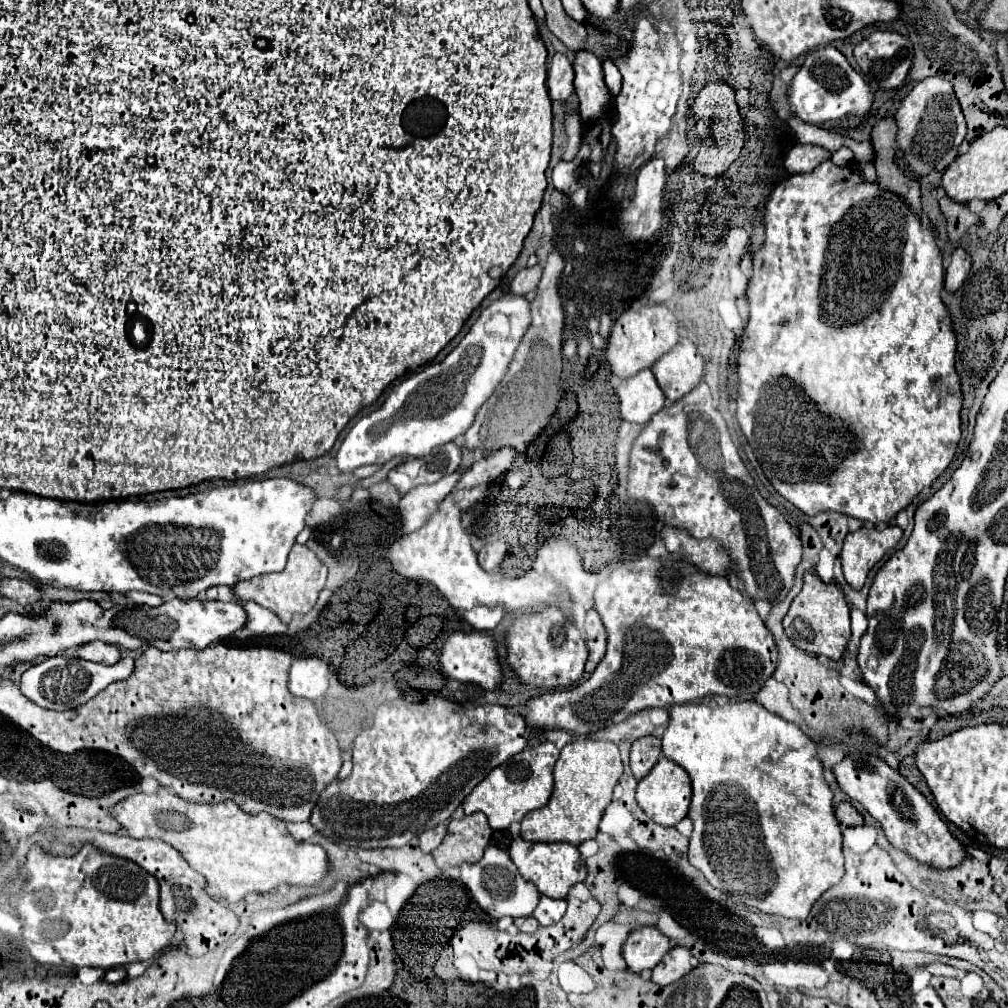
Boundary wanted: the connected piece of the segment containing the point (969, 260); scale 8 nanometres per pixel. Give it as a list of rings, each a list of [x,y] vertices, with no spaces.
[[[963,247],[953,249],[951,263],[947,267],[947,277],[945,277],[945,289],[949,293],[955,293],[965,283],[965,279],[971,273],[971,265],[973,265],[973,257],[967,249]]]

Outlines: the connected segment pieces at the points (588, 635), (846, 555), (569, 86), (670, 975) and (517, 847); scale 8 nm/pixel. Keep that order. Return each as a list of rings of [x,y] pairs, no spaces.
[[[595,609],[587,611],[585,641],[589,647],[589,659],[585,665],[585,673],[589,675],[597,667],[597,663],[605,657],[605,647],[607,647],[607,631],[605,631],[605,625]]]
[[[865,525],[865,527],[857,529],[855,533],[847,533],[845,545],[843,545],[843,551],[841,551],[841,563],[843,563],[843,573],[845,573],[847,583],[855,589],[861,589],[869,571],[871,571],[871,567],[887,553],[887,549],[891,549],[899,543],[901,535],[903,535],[903,529],[897,527],[897,525],[887,525],[883,529]]]
[[[555,53],[551,59],[551,67],[547,73],[547,87],[549,87],[549,97],[565,101],[573,93],[573,65],[563,53]]]
[[[675,945],[667,955],[665,959],[661,959],[661,963],[653,969],[653,981],[657,985],[669,985],[677,979],[681,979],[689,969],[691,969],[691,951],[683,945]]]
[[[515,837],[511,841],[509,855],[517,865],[519,873],[527,881],[533,881],[539,893],[553,899],[563,899],[573,883],[585,879],[585,865],[579,857],[577,847],[571,843],[531,843],[531,841],[525,841],[523,837]]]

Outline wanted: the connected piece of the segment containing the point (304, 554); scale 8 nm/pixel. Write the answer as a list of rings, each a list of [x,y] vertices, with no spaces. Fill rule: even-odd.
[[[295,543],[289,553],[285,571],[267,573],[267,575],[247,579],[245,583],[237,583],[233,587],[233,595],[239,603],[247,603],[247,601],[259,603],[261,607],[273,611],[287,625],[295,613],[307,613],[315,607],[317,597],[325,585],[325,579],[327,579],[327,567],[315,557],[311,549]]]

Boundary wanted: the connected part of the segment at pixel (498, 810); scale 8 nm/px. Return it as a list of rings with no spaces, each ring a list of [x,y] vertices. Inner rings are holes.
[[[541,741],[533,747],[523,749],[505,761],[497,771],[491,771],[463,801],[465,815],[481,811],[487,815],[491,829],[509,829],[511,823],[521,821],[525,813],[547,805],[553,791],[553,767],[557,763],[559,749],[551,741]]]

